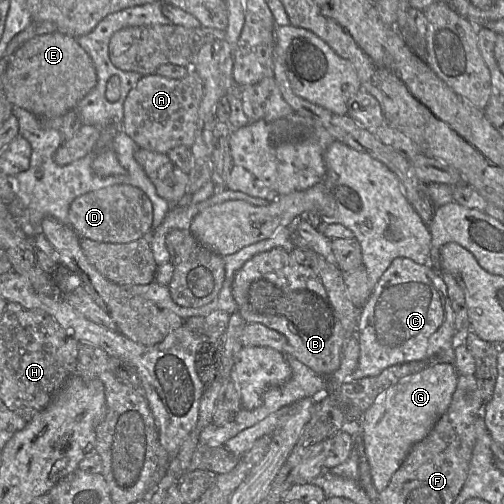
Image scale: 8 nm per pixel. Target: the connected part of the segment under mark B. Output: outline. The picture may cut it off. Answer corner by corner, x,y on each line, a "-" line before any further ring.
274,248
249,259
235,273
231,289
237,304
237,313
242,319
246,323
263,324
285,336
290,347
289,356
309,366
323,377
329,377
338,370
347,333
329,300
324,285
312,267
299,264
291,252

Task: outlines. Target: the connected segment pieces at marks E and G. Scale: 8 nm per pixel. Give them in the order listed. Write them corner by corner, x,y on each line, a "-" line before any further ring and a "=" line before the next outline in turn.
59,31
37,35
21,45
11,57
3,78
8,101
37,117
59,117
75,109
96,84
96,70
88,53
77,38
=
435,363
390,386
362,415
361,442
370,466
372,481
380,493
389,484
411,448
422,441
447,411
457,385
453,364

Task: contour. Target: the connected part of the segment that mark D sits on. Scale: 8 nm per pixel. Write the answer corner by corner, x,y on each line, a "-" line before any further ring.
114,184
75,198
69,208
69,224
81,238
105,243
129,243
152,233
153,205
139,188

